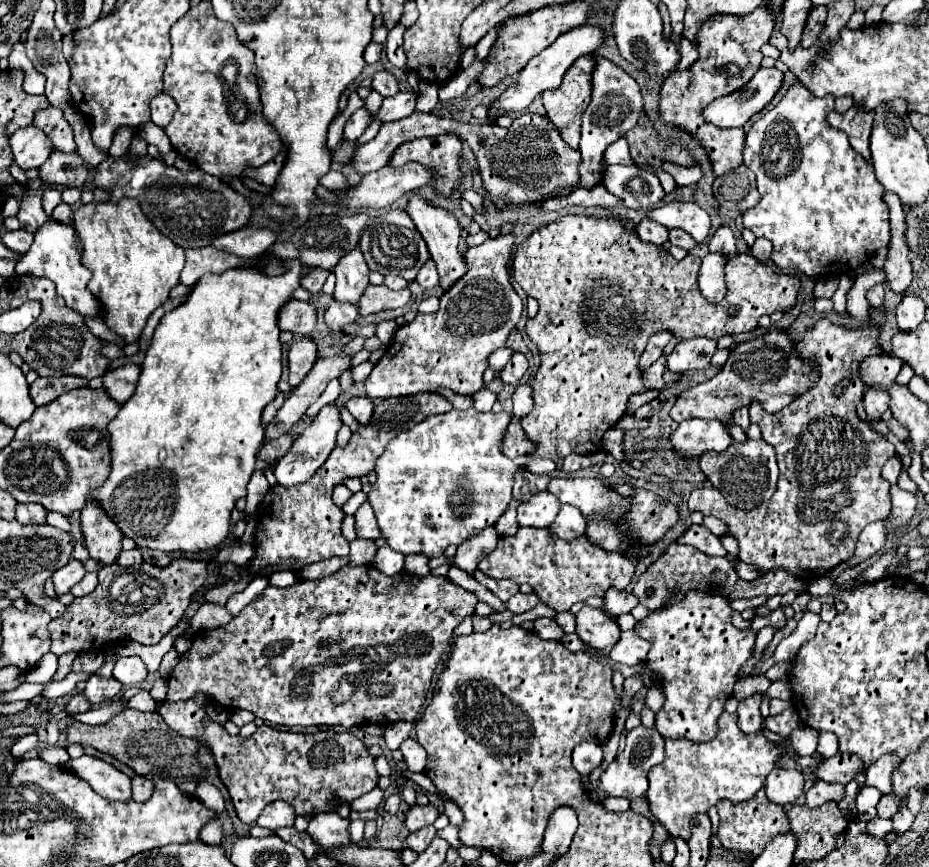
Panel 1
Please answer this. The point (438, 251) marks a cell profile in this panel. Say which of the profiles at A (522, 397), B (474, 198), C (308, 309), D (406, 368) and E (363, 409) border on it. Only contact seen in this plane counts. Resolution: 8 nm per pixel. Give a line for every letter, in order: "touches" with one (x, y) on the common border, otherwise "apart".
A: apart
B: apart
C: apart
D: touches (463, 274)
E: apart

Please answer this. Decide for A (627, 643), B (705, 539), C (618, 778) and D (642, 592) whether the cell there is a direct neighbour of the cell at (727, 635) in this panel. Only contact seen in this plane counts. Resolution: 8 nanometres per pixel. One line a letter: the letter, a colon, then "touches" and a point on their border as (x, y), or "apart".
A: touches (647, 641)
B: apart
C: touches (659, 733)
D: touches (709, 592)

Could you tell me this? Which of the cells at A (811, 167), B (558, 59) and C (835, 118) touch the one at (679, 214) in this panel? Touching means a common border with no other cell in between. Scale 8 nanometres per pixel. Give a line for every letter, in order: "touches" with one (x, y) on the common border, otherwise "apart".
A: apart
B: apart
C: apart

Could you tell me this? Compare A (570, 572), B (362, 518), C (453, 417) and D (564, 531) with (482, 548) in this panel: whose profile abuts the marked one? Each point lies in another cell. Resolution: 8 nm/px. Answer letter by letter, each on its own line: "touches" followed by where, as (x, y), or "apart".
A: touches (489, 552)
B: apart
C: touches (476, 533)
D: apart

